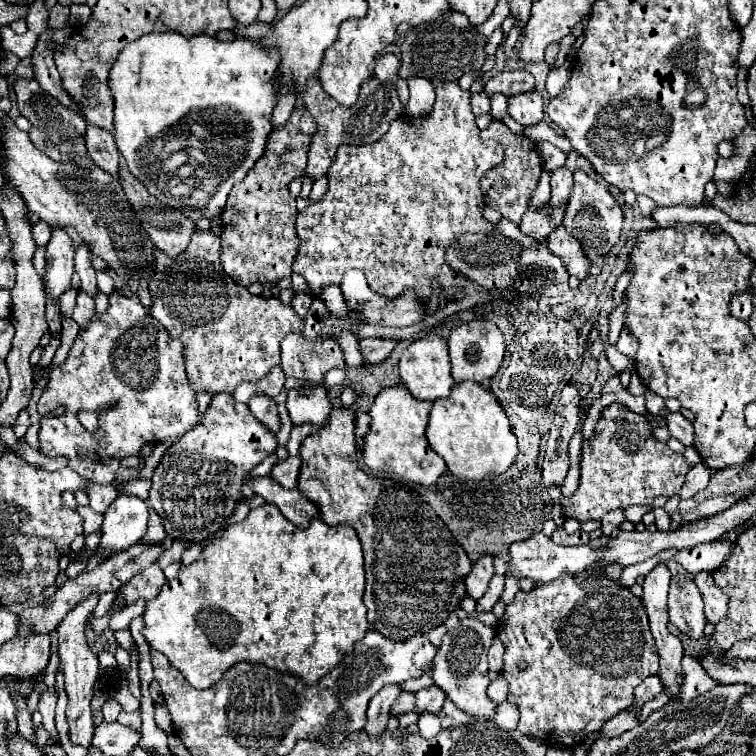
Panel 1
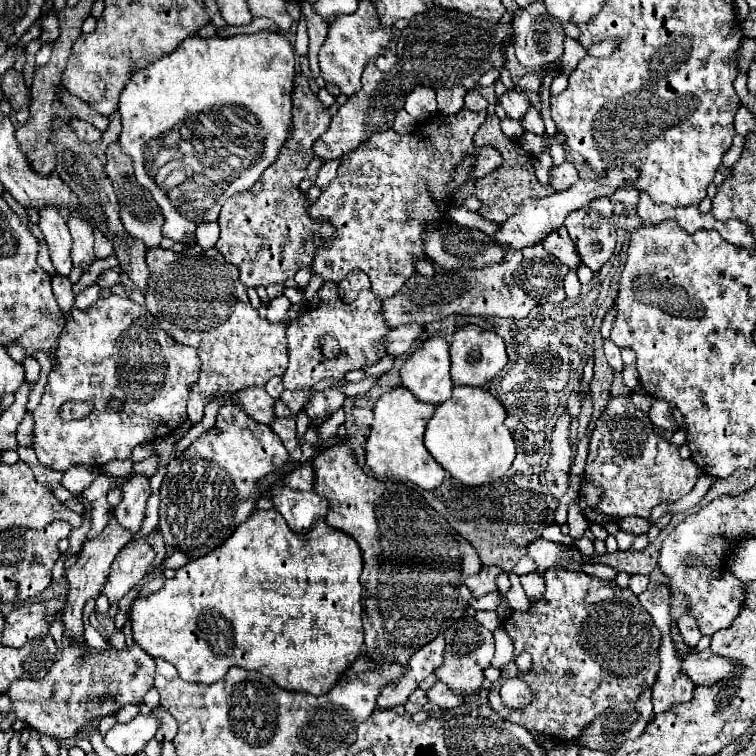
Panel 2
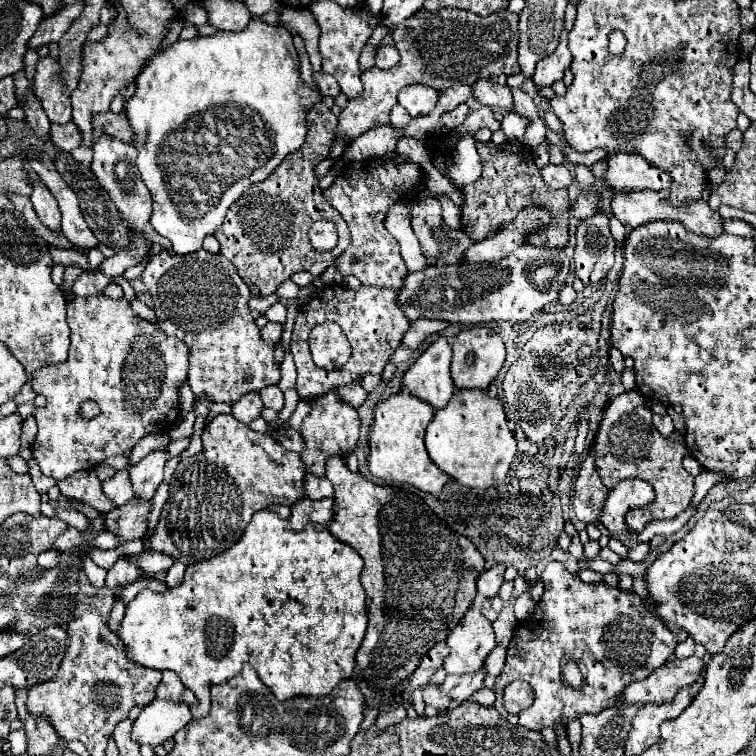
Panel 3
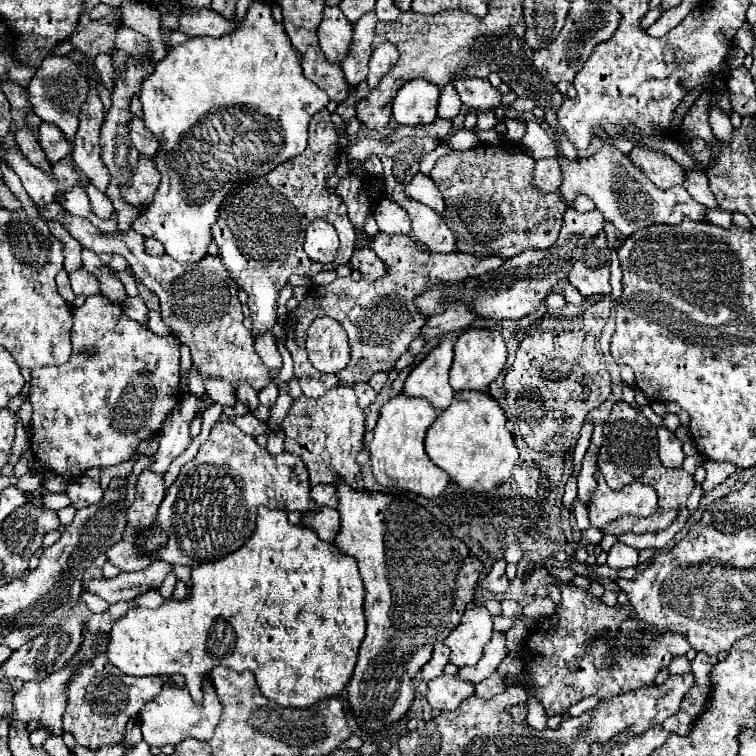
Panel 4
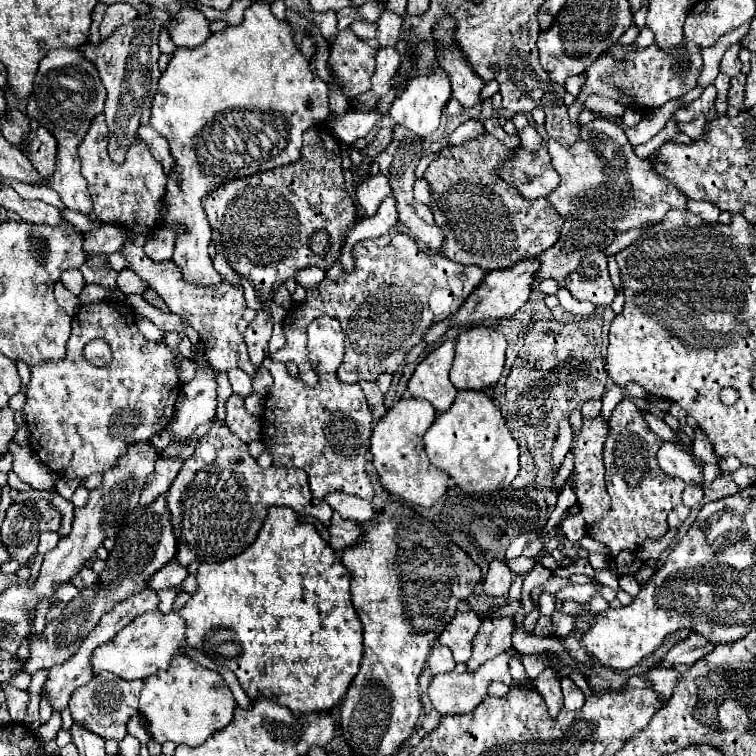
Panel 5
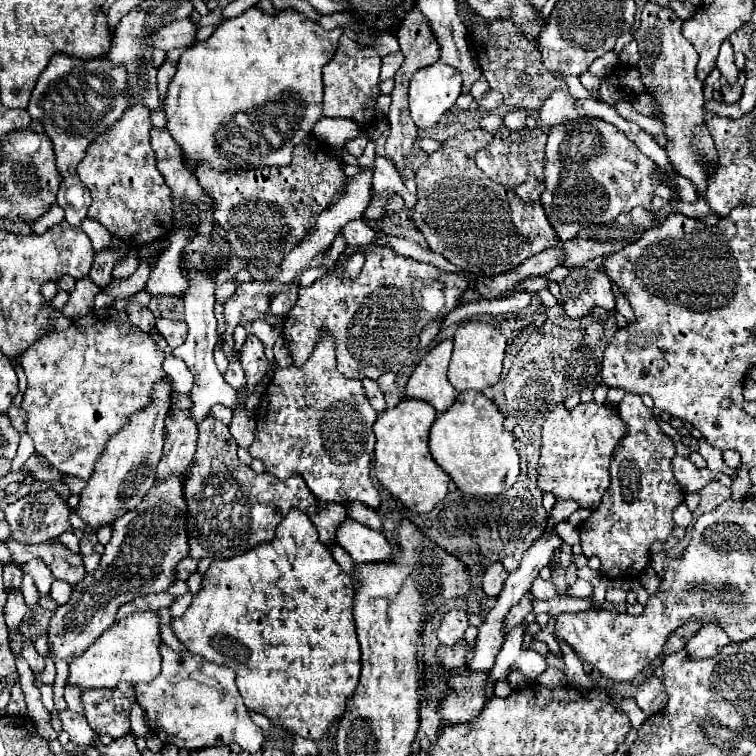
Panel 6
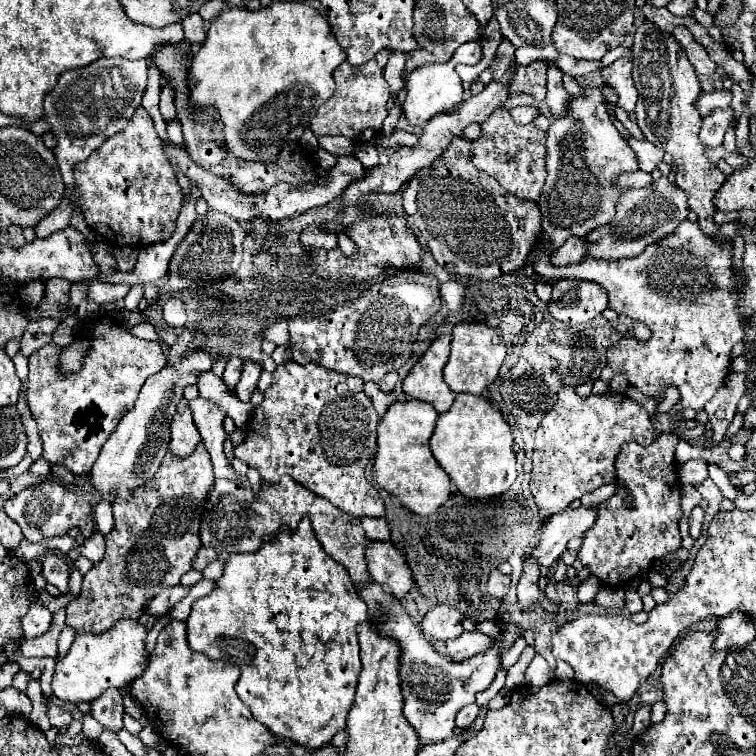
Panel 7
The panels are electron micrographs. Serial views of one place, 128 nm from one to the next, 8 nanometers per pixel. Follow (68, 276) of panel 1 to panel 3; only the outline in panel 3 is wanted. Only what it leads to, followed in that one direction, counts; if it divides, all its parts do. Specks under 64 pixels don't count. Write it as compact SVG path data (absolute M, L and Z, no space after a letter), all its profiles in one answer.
M38 180L32 182L30 200L32 200L32 206L34 206L38 218L40 218L50 230L60 232L60 212L58 212L56 198L52 196L52 192L48 192L48 188L46 188L42 182L38 182Z

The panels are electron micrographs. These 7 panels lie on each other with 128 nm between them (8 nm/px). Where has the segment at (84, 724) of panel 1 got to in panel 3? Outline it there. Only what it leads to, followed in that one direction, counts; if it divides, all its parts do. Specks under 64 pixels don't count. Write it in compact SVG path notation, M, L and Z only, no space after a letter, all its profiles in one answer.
M128 500L128 504L114 508L106 514L106 526L112 534L130 542L142 538L148 530L148 514L152 510L152 500Z

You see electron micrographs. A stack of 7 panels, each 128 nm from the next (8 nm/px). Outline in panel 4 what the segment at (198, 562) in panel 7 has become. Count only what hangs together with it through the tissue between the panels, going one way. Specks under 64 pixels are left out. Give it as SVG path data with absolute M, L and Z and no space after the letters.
M156 560L152 566L138 572L120 572L116 578L94 578L84 582L86 592L92 592L106 600L108 604L116 604L120 600L134 600L136 596L160 588L164 578L172 572L172 564L166 560Z

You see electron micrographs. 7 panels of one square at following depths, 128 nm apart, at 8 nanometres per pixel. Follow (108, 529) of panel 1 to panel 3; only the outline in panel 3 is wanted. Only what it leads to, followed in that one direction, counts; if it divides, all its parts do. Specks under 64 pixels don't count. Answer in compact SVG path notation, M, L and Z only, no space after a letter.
M168 448L150 452L134 468L130 468L130 480L136 498L152 498L158 484L164 480L164 464L170 460Z

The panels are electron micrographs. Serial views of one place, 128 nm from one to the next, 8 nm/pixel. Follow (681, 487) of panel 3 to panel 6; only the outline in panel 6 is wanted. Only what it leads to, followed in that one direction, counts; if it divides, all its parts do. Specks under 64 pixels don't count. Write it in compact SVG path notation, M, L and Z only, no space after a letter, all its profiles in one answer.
M628 394L618 404L618 410L628 426L628 434L612 454L612 482L602 502L580 526L580 544L586 558L600 558L600 572L606 578L636 580L648 564L650 546L656 540L666 542L672 536L672 512L684 500L684 492L672 476L672 456L676 454L674 442L660 430L652 410L646 408L636 394Z

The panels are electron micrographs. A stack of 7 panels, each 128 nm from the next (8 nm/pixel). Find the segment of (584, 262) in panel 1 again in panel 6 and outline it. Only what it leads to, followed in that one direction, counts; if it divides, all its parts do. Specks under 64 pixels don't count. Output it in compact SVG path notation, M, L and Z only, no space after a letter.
M480 128L460 132L448 138L436 152L432 152L428 160L414 174L418 186L416 188L418 200L412 210L412 220L416 228L422 232L422 236L426 238L428 248L432 252L442 254L454 266L470 270L476 276L498 276L500 272L510 272L530 256L536 256L542 250L558 244L556 232L552 230L548 218L544 216L544 208L540 202L520 200L510 188L488 180L488 176L484 176L484 172L476 168L474 154L480 148L488 146L488 142L492 142L492 134Z

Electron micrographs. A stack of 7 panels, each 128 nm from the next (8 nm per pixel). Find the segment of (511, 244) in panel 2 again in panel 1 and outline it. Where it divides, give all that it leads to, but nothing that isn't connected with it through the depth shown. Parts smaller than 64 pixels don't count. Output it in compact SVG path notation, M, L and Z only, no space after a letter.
M544 204L542 208L528 208L518 224L520 232L534 238L536 242L544 242L548 234L562 224L566 204L560 204L560 208L552 208L552 204Z

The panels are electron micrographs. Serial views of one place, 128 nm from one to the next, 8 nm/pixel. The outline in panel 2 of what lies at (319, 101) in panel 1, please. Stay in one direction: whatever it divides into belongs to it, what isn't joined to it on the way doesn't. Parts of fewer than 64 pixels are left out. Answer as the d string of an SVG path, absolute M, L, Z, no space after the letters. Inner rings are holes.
M304 2L300 4L302 8L302 14L306 18L306 26L308 26L308 36L310 36L310 44L308 44L308 58L310 58L310 68L312 68L312 74L314 78L320 75L320 69L318 64L318 55L320 51L320 46L324 44L326 40L326 20L322 16L316 14L314 6L310 2ZM434 6L424 14L416 14L412 20L408 20L408 26L398 38L398 62L394 68L380 72L376 64L366 64L362 74L362 90L340 106L328 130L316 142L314 154L322 156L324 160L340 158L344 152L356 150L374 134L390 130L396 112L404 106L404 96L416 86L428 86L434 90L464 86L466 90L474 90L478 78L486 70L508 68L504 46L512 40L512 34L512 22L494 24L440 6Z

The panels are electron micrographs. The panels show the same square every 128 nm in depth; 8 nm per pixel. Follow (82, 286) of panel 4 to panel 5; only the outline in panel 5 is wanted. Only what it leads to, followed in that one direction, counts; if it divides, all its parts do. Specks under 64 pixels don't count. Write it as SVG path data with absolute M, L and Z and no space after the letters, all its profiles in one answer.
M68 270L64 272L64 276L60 276L60 282L72 292L72 294L80 294L82 288L84 288L84 278L82 278L82 272L80 270Z

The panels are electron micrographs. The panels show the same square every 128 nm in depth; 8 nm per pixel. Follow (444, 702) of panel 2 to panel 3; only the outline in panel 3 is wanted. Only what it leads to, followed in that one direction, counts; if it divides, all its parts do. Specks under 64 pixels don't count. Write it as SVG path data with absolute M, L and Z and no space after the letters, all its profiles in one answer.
M486 668L480 672L474 672L472 676L446 676L442 682L442 690L452 698L452 704L460 704L468 700L478 688L482 688L482 682L486 678Z

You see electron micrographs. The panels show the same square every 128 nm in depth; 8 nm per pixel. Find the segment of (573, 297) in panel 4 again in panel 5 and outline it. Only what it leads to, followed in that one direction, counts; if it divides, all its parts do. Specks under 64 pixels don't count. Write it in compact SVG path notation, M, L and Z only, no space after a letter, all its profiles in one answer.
M560 288L558 290L558 300L560 300L560 306L572 314L590 314L596 310L596 306L592 302L580 302L576 298L572 298L572 294L566 290L566 288Z

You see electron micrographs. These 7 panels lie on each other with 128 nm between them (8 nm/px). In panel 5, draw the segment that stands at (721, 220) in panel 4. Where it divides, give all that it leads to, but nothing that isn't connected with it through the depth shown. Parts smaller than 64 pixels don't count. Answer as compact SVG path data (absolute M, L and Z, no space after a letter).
M688 200L688 210L696 216L700 216L702 220L708 220L708 222L716 222L718 216L720 216L720 210L714 206L714 204L708 204L708 202L696 202L696 200Z

